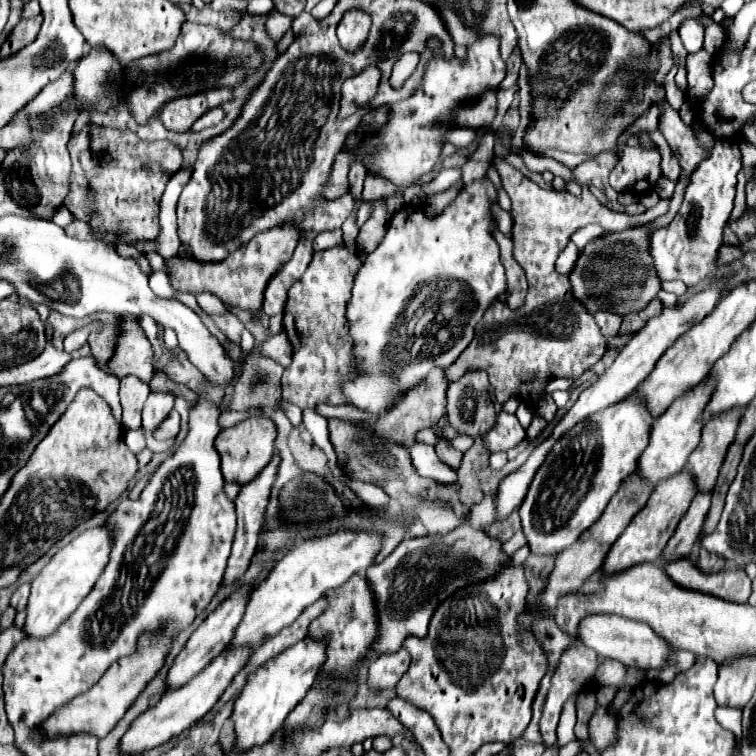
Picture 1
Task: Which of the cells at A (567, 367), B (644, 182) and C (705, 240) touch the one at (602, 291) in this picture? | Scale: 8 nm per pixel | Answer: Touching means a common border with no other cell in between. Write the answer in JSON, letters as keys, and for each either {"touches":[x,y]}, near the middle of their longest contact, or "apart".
{"A":{"touches":[578,298]},"B":"apart","C":{"touches":[651,257]}}

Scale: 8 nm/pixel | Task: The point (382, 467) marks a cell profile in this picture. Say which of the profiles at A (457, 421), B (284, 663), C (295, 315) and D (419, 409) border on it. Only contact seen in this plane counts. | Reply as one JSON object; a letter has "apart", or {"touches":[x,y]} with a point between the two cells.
{"A":"apart","B":"apart","C":{"touches":[330,404]},"D":{"touches":[390,438]}}

